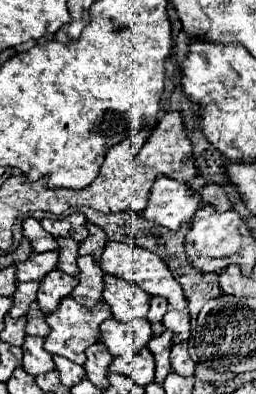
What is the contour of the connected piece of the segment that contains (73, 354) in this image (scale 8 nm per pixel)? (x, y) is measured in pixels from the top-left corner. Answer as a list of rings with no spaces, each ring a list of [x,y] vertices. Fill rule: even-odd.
[[[69,296],[61,302],[61,306],[55,312],[51,312],[47,316],[47,324],[51,326],[51,332],[45,338],[45,350],[49,354],[65,356],[77,364],[85,364],[85,350],[101,340],[99,326],[101,326],[101,322],[105,322],[109,318],[111,318],[111,314],[109,314],[109,306],[105,306],[105,300],[99,300],[95,306],[87,308]]]

